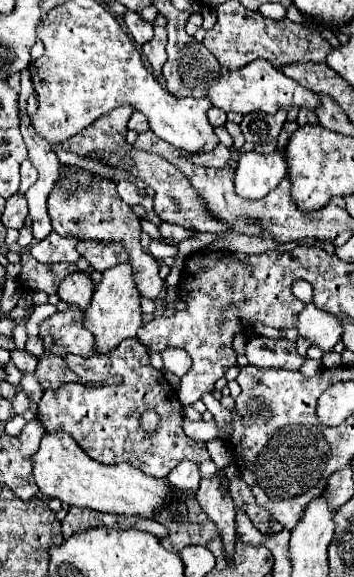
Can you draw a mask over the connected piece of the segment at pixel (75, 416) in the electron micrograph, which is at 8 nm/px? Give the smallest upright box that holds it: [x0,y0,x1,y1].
[38,359,210,477]

